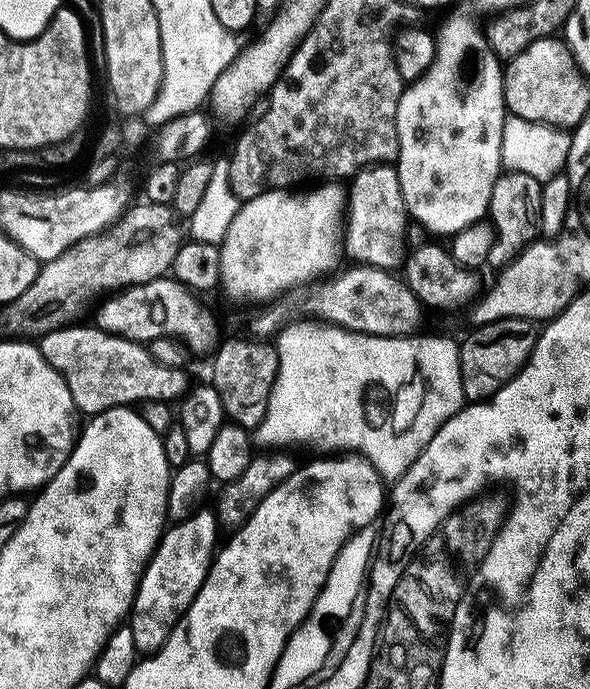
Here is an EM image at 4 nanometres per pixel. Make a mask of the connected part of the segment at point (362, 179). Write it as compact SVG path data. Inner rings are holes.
M378 164L370 168L363 168L355 176L351 177L350 185L346 192L346 227L342 241L343 251L349 261L362 264L373 264L375 268L387 268L396 270L401 267L406 256L404 246L404 231L410 223L410 217L404 211L404 199L400 197L400 183L395 167L388 164Z

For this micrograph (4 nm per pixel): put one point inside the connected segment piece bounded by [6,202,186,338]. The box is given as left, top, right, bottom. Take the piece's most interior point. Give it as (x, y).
(141, 246)

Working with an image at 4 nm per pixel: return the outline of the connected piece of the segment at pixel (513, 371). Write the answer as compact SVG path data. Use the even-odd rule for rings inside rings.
M506 318L498 322L481 324L471 329L469 334L460 344L460 369L462 370L462 390L464 399L468 402L479 402L481 400L490 400L492 395L502 386L506 386L511 380L524 369L524 363L530 358L530 354L536 345L538 335L537 321L527 320L526 318Z

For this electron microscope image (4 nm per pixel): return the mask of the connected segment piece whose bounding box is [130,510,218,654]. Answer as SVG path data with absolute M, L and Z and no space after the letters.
M201 510L190 518L173 523L161 536L160 545L144 565L144 573L140 575L140 584L136 588L130 613L130 627L137 653L151 654L164 645L174 626L178 626L178 622L186 614L190 602L194 602L202 582L208 577L218 551L217 513L213 512Z

